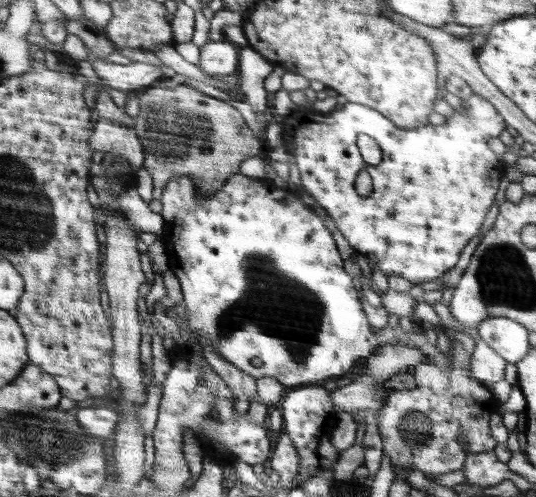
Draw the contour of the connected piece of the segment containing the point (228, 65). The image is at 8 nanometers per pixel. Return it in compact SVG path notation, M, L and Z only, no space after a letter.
M229 39L211 41L200 47L199 69L205 75L229 75L239 65L239 53Z

